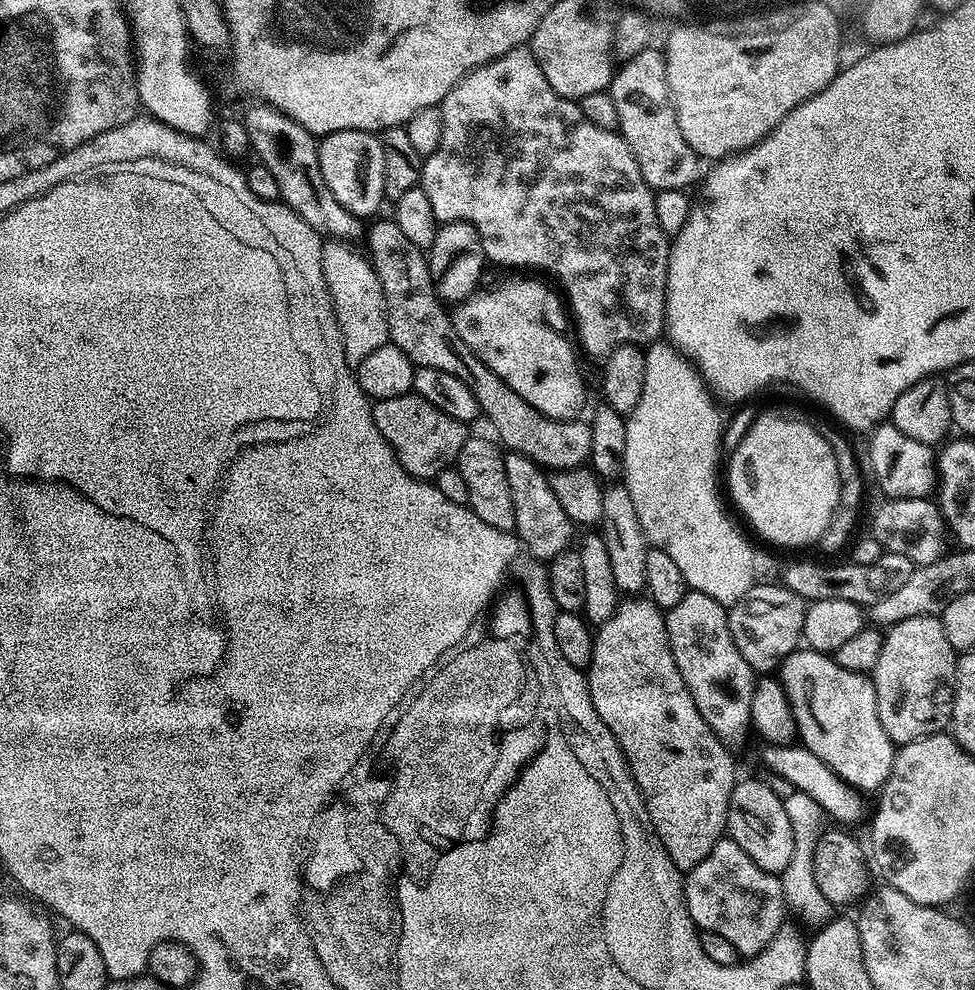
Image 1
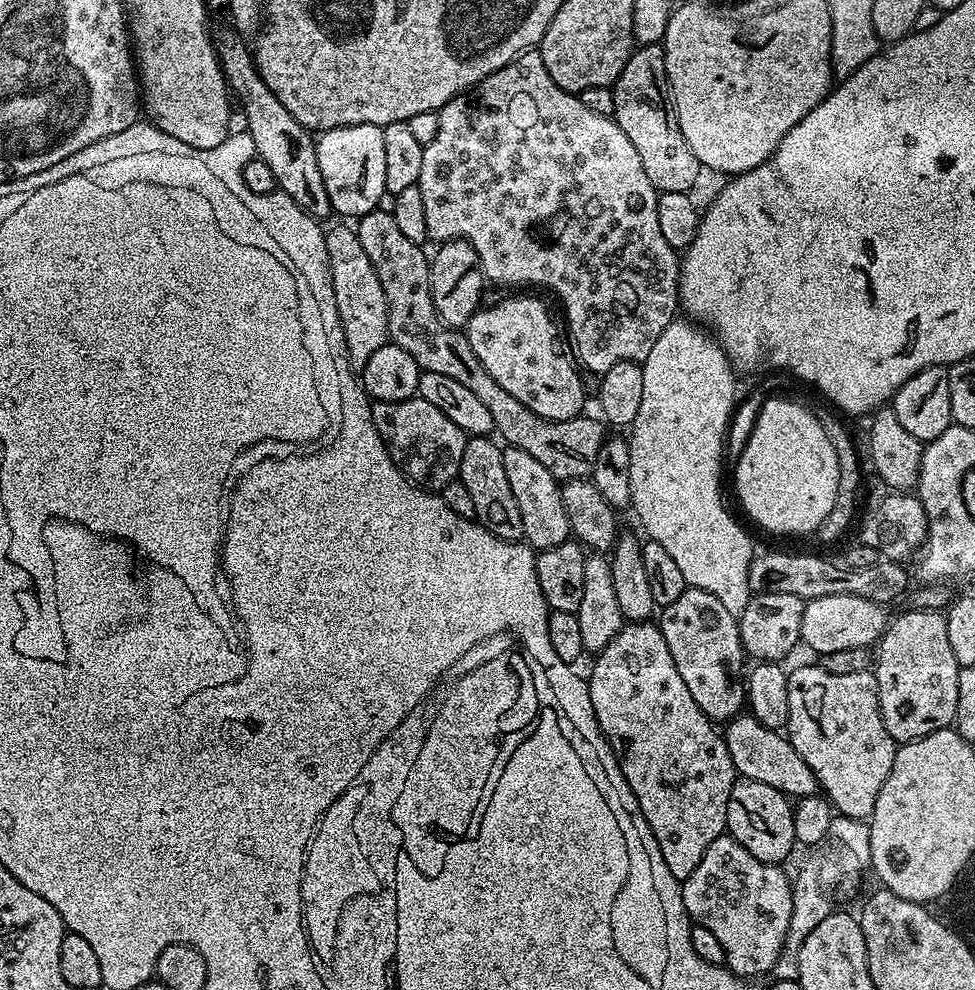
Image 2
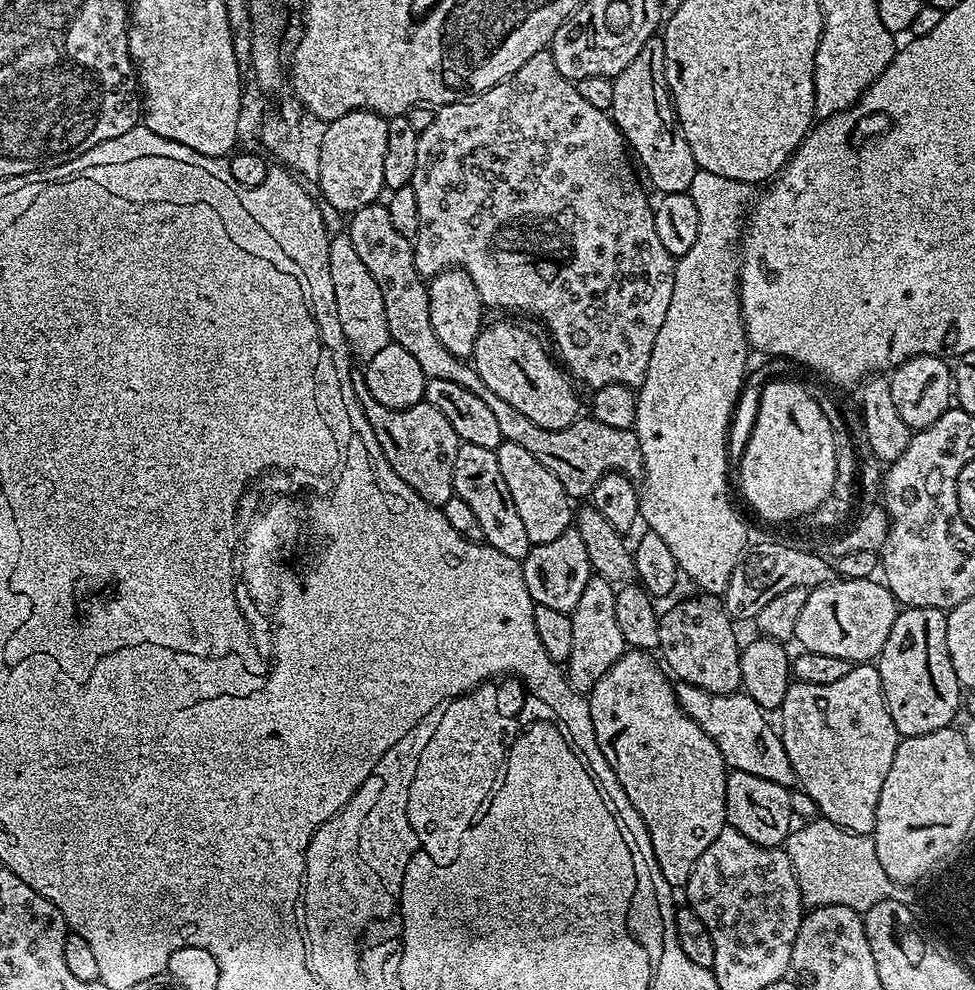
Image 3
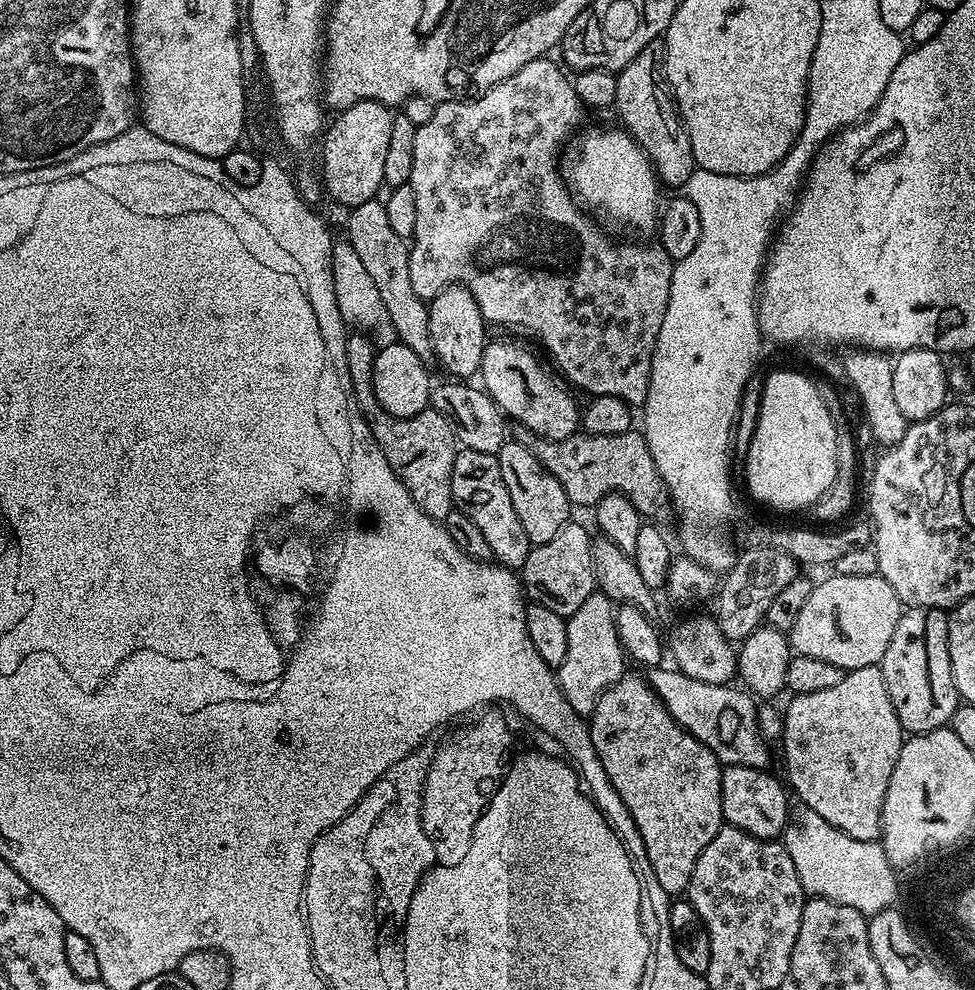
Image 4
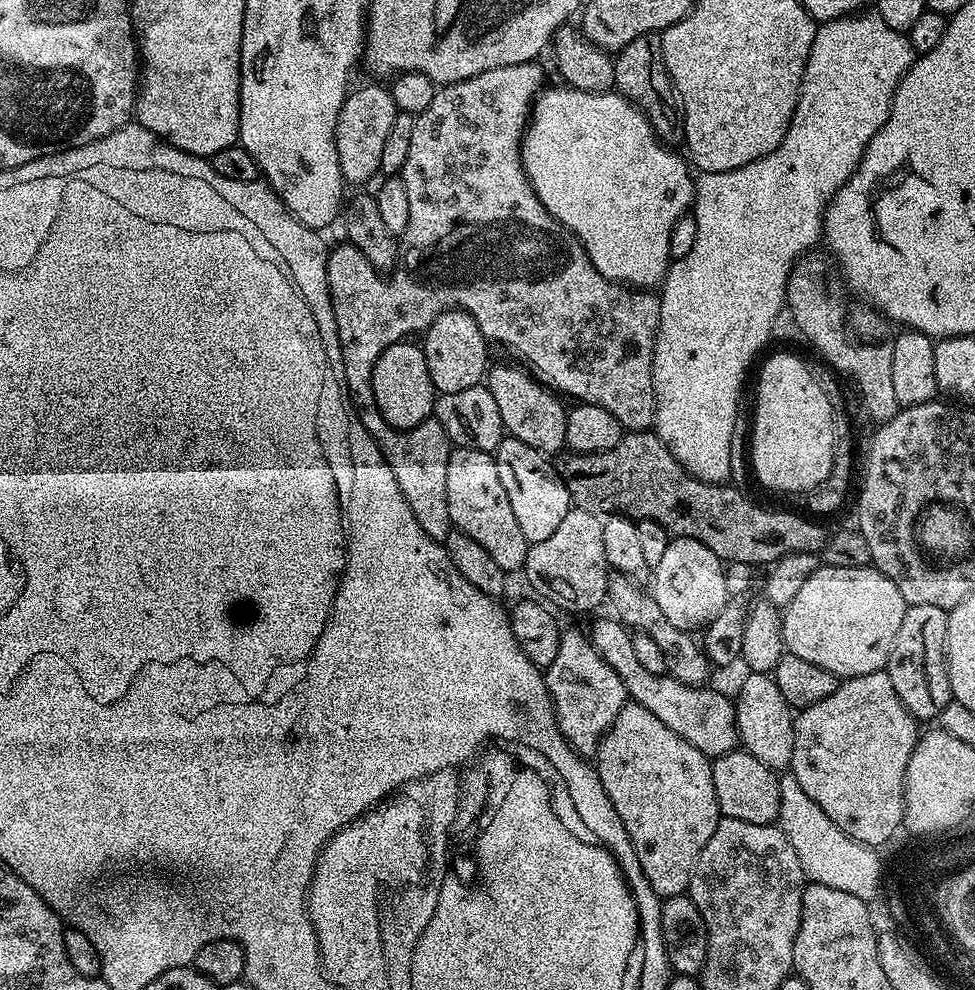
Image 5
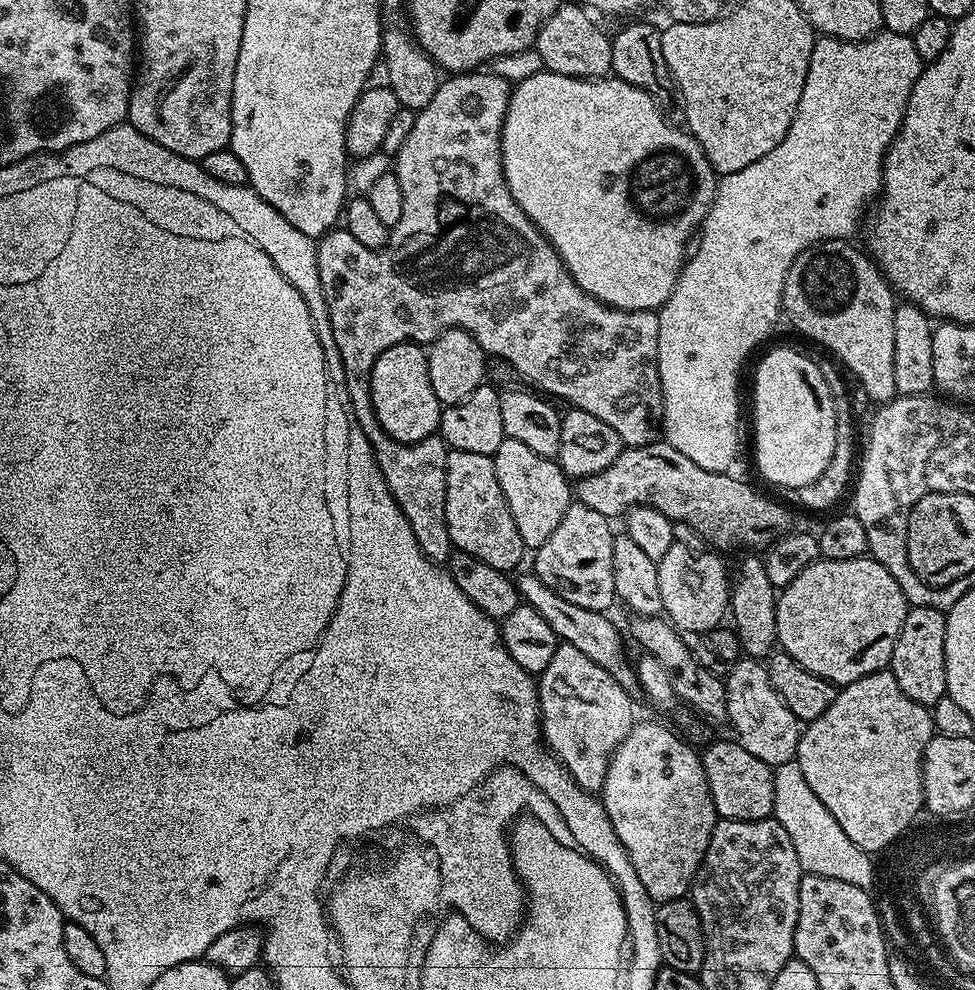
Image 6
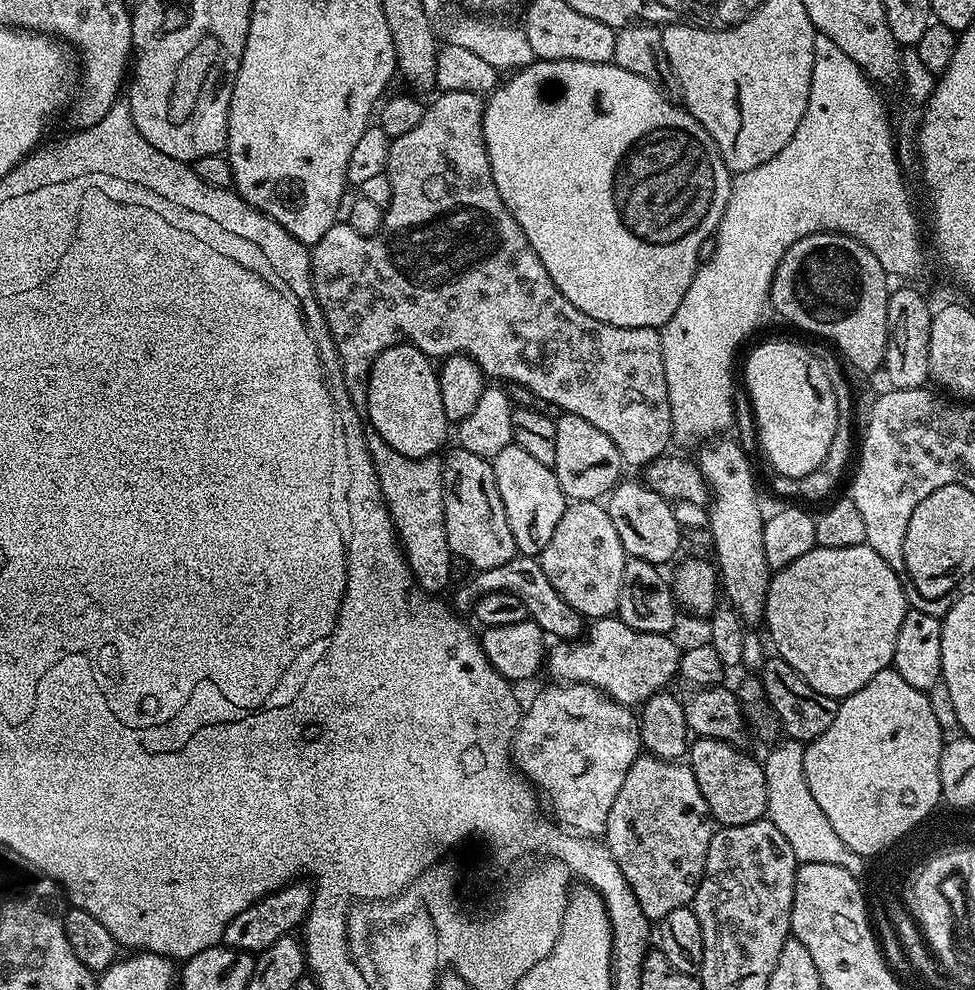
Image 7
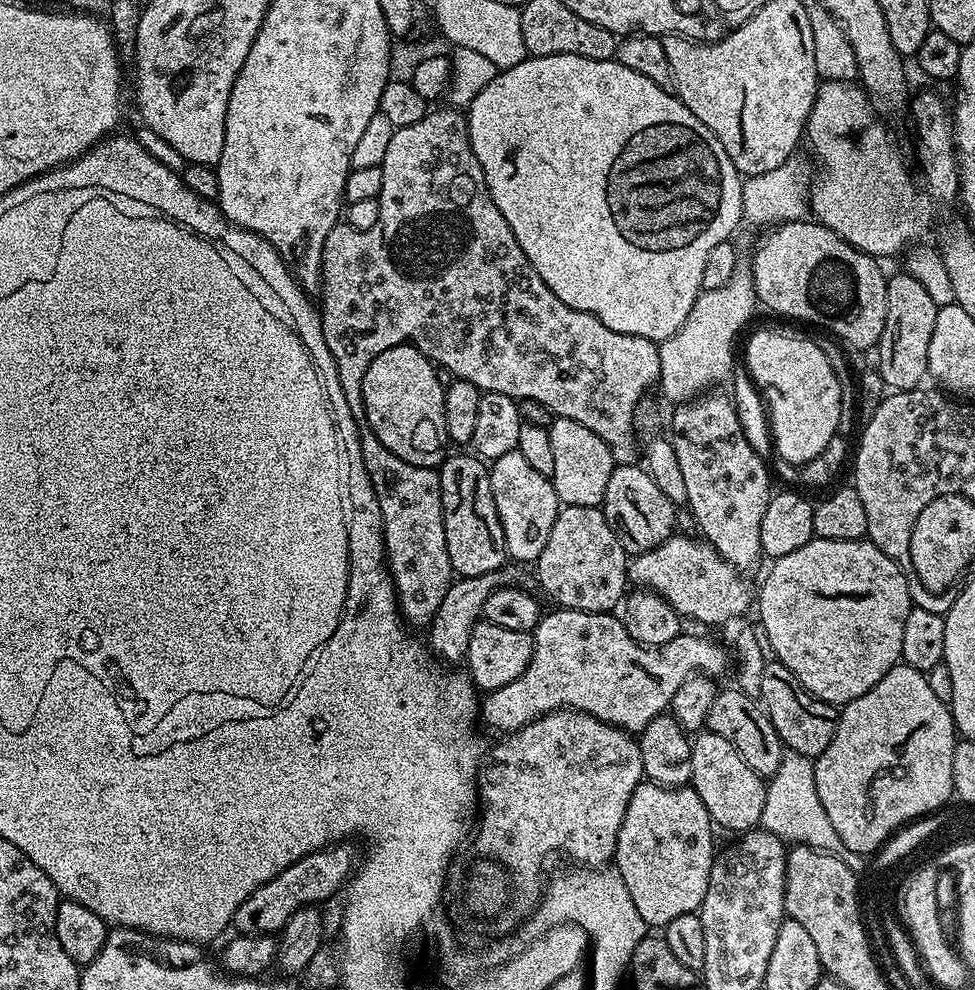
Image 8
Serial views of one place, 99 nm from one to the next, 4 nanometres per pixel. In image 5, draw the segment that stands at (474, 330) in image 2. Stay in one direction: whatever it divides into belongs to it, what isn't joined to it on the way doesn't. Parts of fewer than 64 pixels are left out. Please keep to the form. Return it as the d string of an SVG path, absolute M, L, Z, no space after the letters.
M500 364L495 368L496 365L487 373L486 386L490 394L494 394L494 402L498 402L498 414L502 414L505 433L526 442L526 446L534 446L534 450L539 452L563 453L566 448L568 417L565 405L560 405L555 400L557 397L523 367L511 368L508 364Z

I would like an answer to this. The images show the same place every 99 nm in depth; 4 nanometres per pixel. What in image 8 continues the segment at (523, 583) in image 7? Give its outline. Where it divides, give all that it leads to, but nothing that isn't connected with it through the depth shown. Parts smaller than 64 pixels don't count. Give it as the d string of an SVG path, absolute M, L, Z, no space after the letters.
M505 566L490 574L478 574L477 576L461 576L453 579L450 590L446 590L446 598L442 598L442 606L438 606L438 614L434 614L431 624L427 625L428 644L433 657L441 656L444 660L449 660L449 665L456 664L465 659L468 655L468 643L473 626L481 619L484 611L486 598L499 588L507 588L515 585L524 576L525 569L520 566Z

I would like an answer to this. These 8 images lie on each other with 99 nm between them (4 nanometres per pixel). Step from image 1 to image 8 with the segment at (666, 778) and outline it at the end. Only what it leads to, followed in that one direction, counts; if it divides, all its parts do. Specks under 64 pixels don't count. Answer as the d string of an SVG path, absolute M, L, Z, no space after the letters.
M641 782L634 790L626 806L626 818L622 818L622 826L618 830L614 868L619 872L626 890L630 890L634 907L638 909L638 914L642 914L649 929L662 930L682 914L699 913L700 904L706 898L706 890L710 886L710 870L714 859L712 831L714 825L710 814L692 787L664 788L661 784Z

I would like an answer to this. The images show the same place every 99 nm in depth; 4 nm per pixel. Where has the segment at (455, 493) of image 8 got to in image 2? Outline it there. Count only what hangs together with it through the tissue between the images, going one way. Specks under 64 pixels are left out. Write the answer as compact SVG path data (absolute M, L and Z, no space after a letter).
M468 436L466 450L462 450L462 466L458 478L473 498L476 520L480 525L498 538L520 542L524 540L522 514L518 510L518 502L514 502L514 490L510 490L506 466L502 466L503 457L501 445L495 439L488 436Z

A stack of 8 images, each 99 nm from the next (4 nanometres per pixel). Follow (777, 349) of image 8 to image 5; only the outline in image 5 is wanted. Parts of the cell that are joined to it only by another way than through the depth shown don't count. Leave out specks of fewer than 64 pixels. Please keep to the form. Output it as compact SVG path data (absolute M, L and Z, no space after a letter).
M780 352L777 356L772 356L760 368L760 381L756 384L756 421L752 424L752 468L756 471L756 476L768 488L773 488L776 492L801 492L807 494L813 488L817 488L830 474L832 469L832 459L836 456L836 431L834 430L834 420L832 419L832 407L822 390L822 386L817 382L813 369L807 368L796 356L787 356Z

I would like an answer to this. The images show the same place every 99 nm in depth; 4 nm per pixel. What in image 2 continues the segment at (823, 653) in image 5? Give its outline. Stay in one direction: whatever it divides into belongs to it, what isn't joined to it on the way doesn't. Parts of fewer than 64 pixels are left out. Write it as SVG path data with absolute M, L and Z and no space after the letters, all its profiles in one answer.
M834 594L830 598L810 600L804 605L800 638L805 645L808 643L816 654L868 648L875 645L884 635L886 627L884 612L885 609L881 605L850 594Z

